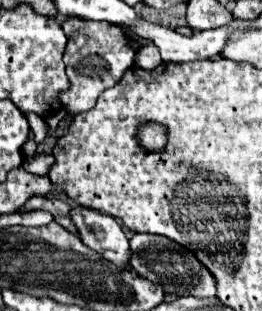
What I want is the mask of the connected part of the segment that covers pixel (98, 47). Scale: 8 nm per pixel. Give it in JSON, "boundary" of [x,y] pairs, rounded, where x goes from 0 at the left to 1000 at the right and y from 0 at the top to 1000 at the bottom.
{"boundary":[[[260,58],[252,71],[237,71],[237,96],[260,116],[244,199],[267,277],[252,296],[229,296],[229,328],[260,360],[298,367],[359,347],[374,309],[405,283],[458,264],[473,232],[511,206],[511,167],[504,154],[489,154],[489,122],[473,96],[443,77]]]}

